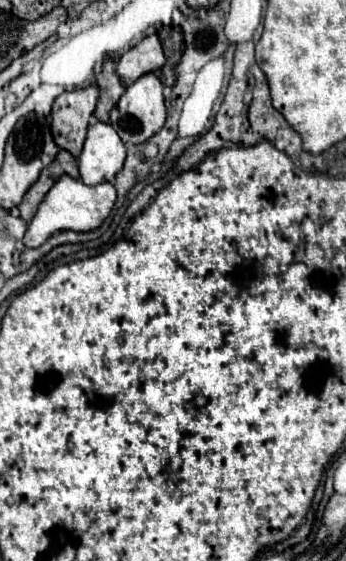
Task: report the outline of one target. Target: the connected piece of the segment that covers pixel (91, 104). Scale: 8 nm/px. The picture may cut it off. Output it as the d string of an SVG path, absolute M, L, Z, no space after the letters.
M90 85L62 93L52 107L52 135L60 149L70 151L74 157L80 155L88 121L98 101L98 87Z

